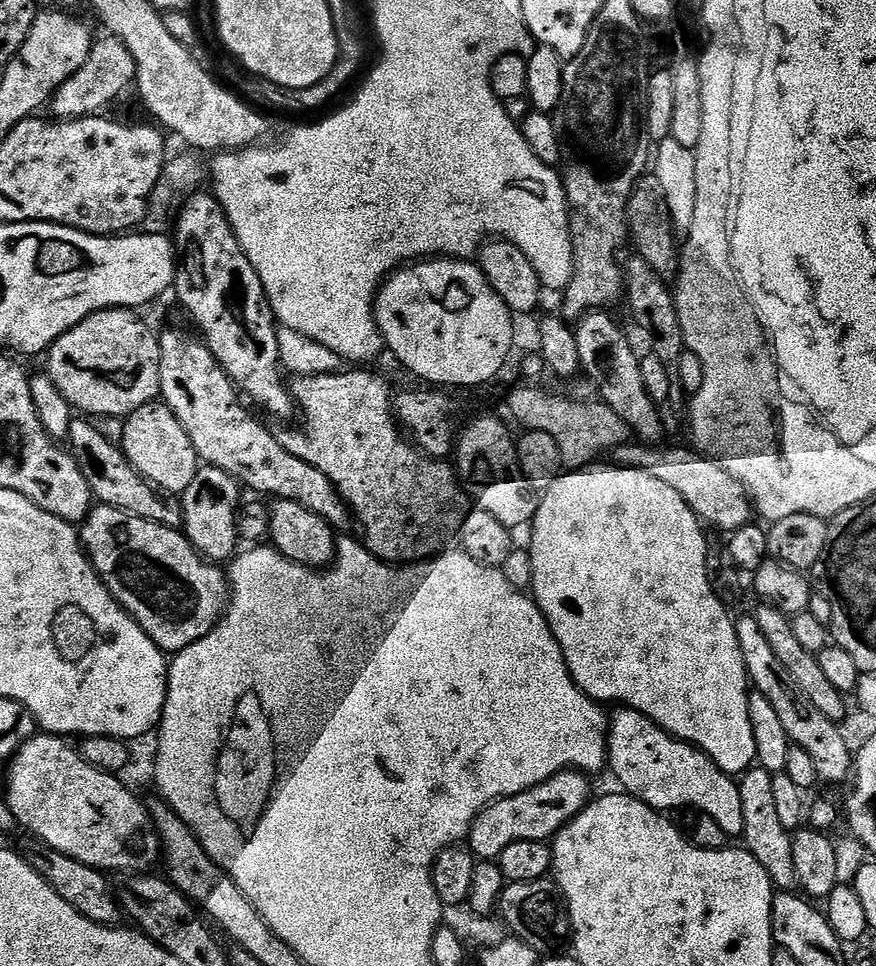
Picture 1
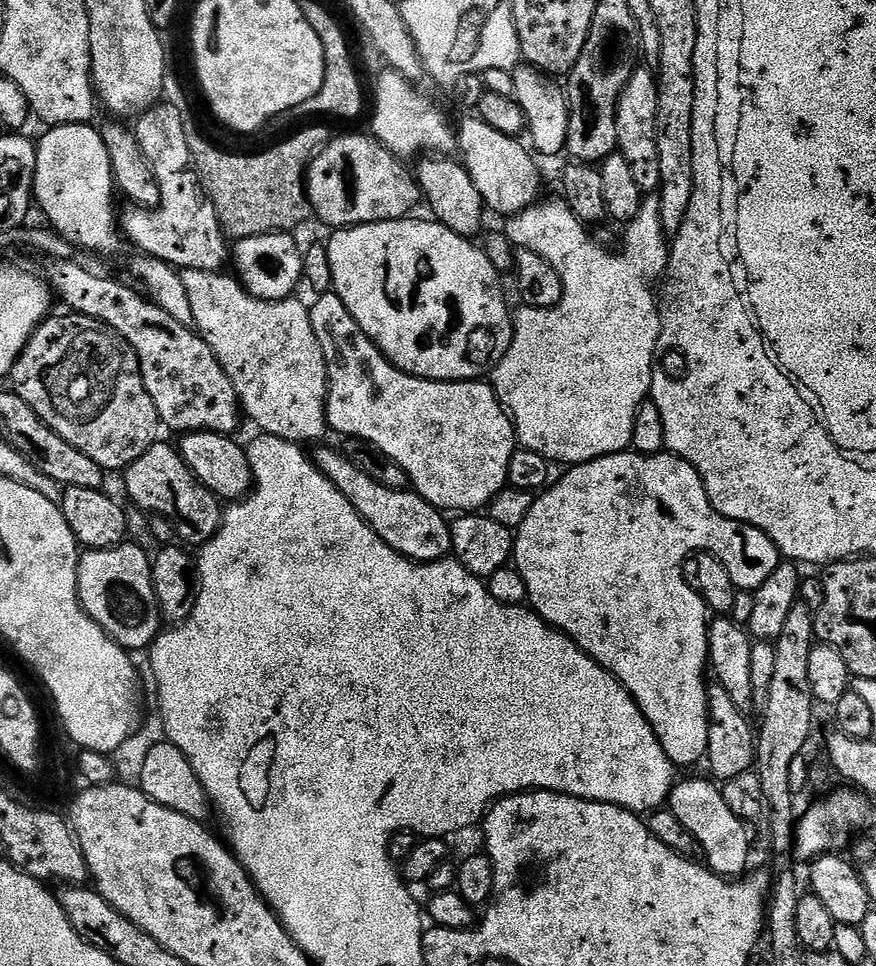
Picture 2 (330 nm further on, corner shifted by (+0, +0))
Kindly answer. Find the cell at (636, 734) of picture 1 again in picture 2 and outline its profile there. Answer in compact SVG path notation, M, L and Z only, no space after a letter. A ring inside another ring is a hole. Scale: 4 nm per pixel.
M684 780L681 784L680 781L673 783L666 801L667 811L672 812L674 818L678 818L678 822L682 822L686 830L690 830L690 834L694 834L707 867L716 875L725 878L743 877L747 873L744 871L748 868L748 855L752 852L752 844L748 841L749 825L740 820L738 814L734 814L734 810L730 810L721 785L708 780Z

